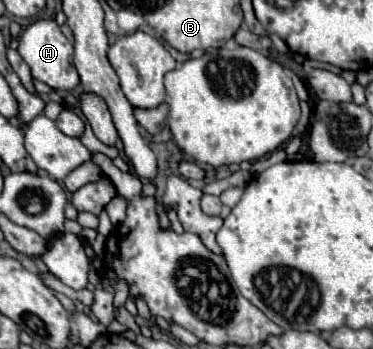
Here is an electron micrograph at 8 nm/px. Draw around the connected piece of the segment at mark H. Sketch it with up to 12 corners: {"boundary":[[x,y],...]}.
{"boundary":[[56,21],[26,27],[18,53],[56,91],[80,83]]}

